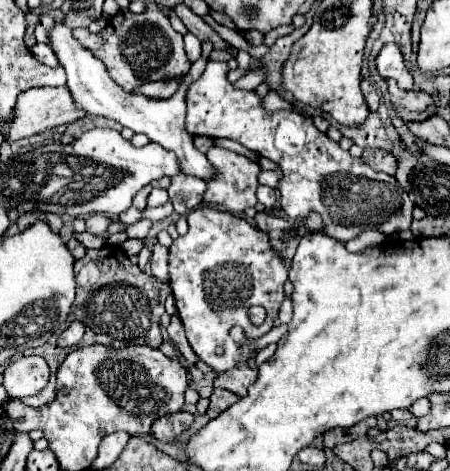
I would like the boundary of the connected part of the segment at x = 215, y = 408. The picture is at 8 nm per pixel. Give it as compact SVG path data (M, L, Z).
M214 389L214 391L212 391L212 397L210 397L210 407L208 407L206 415L208 415L210 419L216 419L222 411L226 411L226 409L228 409L230 405L234 405L238 399L240 399L238 395L230 393L230 391L226 391L226 389Z

